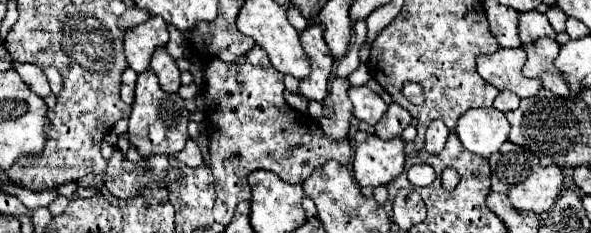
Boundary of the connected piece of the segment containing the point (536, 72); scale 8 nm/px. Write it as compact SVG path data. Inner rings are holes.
M539 38L531 44L523 44L523 50L527 52L527 62L523 66L523 74L527 78L539 78L543 82L545 90L551 90L557 96L571 98L571 90L565 82L565 78L555 70L553 60L559 54L559 44L553 38Z

